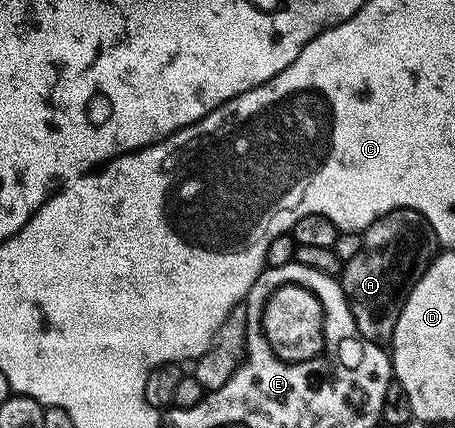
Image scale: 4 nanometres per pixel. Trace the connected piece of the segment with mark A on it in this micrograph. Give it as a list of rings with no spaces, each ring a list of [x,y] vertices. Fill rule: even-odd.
[[[396,209],[384,213],[363,230],[359,255],[344,262],[339,280],[351,315],[355,319],[355,327],[359,327],[359,331],[368,341],[374,341],[379,346],[392,342],[395,323],[403,311],[403,303],[407,303],[415,283],[429,270],[429,264],[438,252],[437,232],[430,227],[429,220],[414,209]]]

